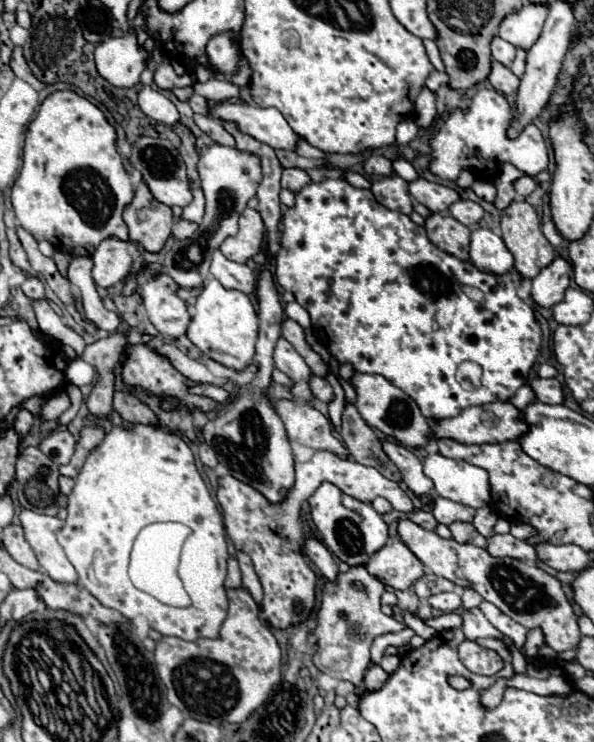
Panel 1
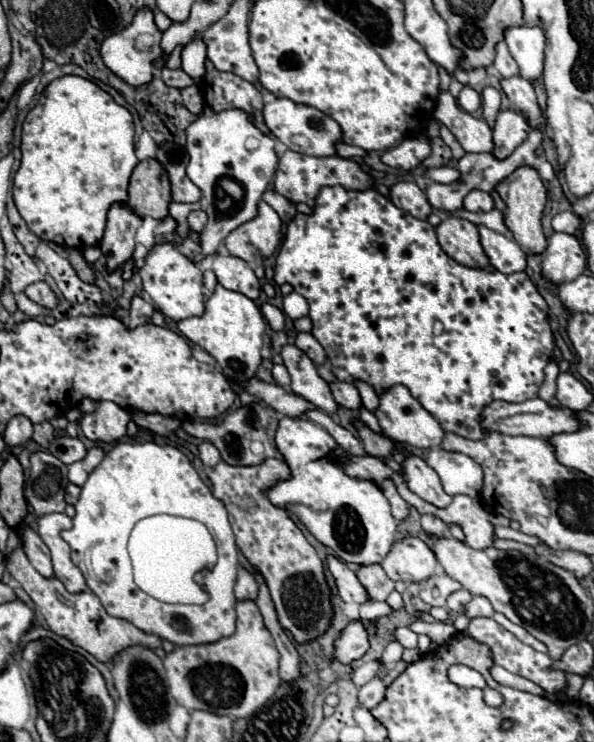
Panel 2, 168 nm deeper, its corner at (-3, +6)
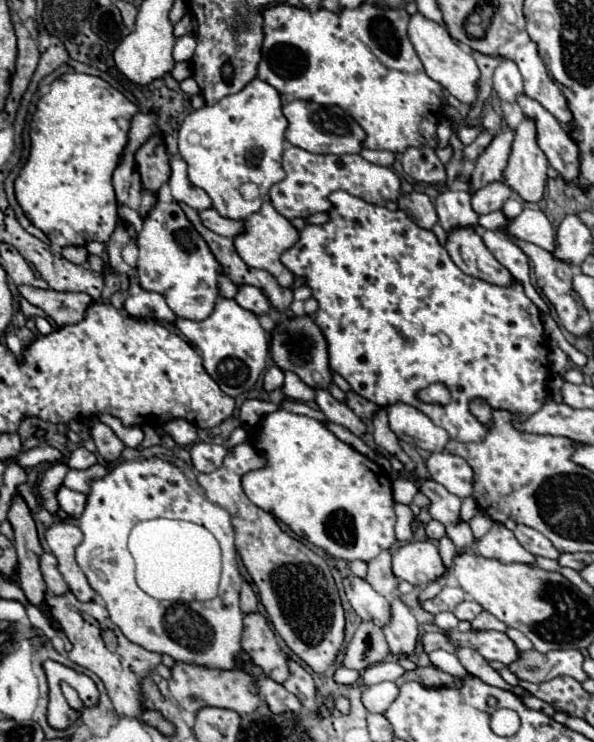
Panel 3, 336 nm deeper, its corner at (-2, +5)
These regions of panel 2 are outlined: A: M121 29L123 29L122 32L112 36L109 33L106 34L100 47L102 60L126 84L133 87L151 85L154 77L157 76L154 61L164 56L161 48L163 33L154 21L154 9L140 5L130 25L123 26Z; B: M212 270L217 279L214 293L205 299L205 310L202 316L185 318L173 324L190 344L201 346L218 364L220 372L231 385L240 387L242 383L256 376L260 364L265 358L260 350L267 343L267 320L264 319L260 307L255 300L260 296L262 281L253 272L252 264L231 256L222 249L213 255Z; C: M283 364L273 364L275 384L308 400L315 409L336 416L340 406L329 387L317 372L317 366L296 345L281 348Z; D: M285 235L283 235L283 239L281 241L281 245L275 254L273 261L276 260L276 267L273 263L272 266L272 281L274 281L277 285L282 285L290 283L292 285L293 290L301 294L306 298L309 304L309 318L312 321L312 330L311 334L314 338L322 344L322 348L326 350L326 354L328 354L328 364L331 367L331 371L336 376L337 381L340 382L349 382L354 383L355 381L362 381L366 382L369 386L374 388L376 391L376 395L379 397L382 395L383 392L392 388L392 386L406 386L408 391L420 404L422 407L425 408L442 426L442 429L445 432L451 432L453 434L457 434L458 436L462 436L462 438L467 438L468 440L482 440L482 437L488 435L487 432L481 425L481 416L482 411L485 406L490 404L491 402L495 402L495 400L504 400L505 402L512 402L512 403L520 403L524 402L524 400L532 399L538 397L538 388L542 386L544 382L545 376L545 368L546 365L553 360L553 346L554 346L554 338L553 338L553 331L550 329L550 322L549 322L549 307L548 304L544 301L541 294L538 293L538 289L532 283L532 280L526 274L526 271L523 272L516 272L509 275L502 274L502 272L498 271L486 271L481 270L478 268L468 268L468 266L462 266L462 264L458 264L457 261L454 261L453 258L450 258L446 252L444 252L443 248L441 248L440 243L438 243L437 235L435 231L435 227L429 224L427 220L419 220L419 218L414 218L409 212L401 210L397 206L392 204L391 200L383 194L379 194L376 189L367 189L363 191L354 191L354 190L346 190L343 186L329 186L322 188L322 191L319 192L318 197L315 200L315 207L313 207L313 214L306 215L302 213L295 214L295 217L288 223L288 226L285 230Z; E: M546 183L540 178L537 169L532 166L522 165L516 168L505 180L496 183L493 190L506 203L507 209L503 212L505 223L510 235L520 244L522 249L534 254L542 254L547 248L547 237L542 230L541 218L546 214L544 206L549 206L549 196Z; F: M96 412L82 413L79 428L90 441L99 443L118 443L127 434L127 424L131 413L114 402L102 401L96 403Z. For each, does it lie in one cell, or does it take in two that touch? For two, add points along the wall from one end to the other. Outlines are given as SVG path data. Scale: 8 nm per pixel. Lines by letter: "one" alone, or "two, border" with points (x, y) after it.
A: one
B: two, border (218, 283), (223, 287), (243, 293), (253, 301)
C: two, border (283, 364), (290, 377), (290, 389)
D: one
E: one
F: one

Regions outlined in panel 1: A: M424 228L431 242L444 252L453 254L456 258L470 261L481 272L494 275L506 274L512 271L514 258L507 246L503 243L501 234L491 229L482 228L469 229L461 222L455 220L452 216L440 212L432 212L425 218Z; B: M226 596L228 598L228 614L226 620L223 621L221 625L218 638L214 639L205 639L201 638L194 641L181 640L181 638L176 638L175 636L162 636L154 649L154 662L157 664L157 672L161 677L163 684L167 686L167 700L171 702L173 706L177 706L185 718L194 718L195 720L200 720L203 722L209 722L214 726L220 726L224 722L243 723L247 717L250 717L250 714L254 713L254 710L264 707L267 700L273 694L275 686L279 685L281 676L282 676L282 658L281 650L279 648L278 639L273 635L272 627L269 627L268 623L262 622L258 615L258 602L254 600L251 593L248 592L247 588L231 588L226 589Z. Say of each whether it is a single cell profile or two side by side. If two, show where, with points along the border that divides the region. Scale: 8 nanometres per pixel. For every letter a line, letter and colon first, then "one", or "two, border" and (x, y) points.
A: two, border (472, 229), (469, 236), (468, 256), (470, 260)
B: one

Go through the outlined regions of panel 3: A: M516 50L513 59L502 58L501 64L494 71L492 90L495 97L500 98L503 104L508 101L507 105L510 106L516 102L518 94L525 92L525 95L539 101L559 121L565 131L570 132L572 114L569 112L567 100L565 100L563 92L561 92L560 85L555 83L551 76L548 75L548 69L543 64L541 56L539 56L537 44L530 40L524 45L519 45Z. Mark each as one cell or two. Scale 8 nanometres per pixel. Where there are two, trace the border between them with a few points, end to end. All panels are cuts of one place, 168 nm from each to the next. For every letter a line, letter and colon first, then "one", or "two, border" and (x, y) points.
A: two, border (512, 59), (521, 75), (524, 91)

